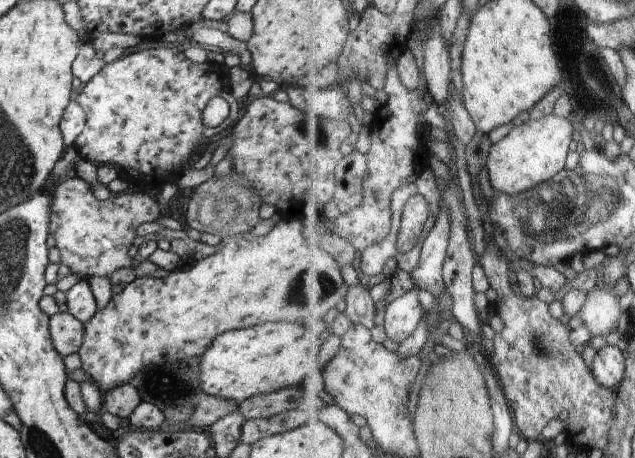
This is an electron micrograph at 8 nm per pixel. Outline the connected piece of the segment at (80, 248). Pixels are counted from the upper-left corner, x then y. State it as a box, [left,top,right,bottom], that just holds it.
[49,177,161,280]

